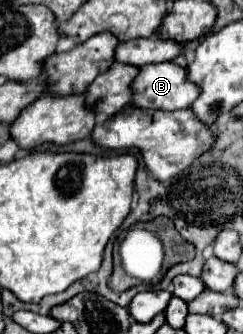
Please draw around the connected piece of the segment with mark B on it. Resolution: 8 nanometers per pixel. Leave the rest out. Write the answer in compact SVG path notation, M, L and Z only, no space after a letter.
M166 62L162 66L142 66L142 70L138 72L138 78L132 80L130 104L144 110L172 112L172 110L190 108L194 98L198 98L198 94L200 94L198 86L194 86L192 82L186 82L186 70L180 68L178 64Z

